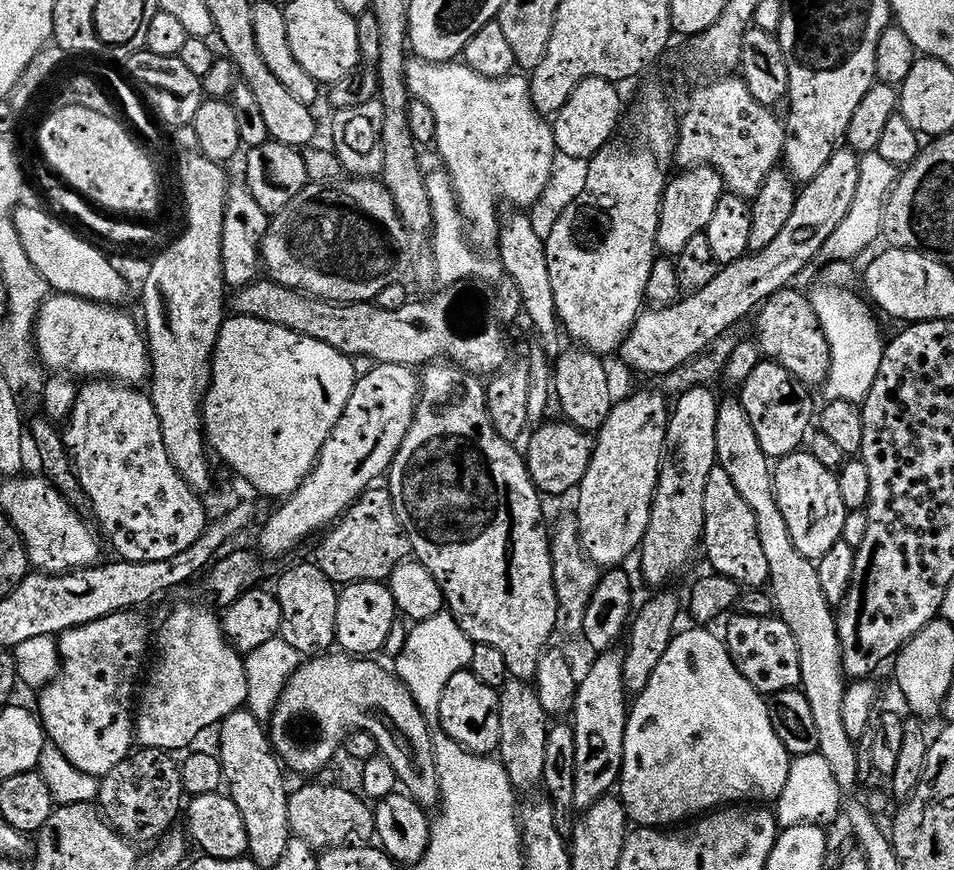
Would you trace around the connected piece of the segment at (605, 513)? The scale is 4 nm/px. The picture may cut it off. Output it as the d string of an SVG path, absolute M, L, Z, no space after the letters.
M632 394L628 399L617 403L613 407L612 412L608 416L608 420L602 425L598 431L598 435L594 440L594 451L592 453L592 461L590 462L588 473L578 487L580 493L580 514L578 513L580 544L583 548L583 555L587 557L597 568L601 570L616 570L620 563L627 558L628 555L635 553L640 547L640 543L644 540L646 534L646 526L650 518L650 510L652 509L652 495L656 493L656 483L660 481L660 469L665 463L664 443L670 440L670 408L664 405L664 400L660 396L637 396Z

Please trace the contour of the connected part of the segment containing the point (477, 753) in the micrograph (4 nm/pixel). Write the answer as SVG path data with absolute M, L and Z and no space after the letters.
M470 670L453 671L447 680L440 694L438 727L473 757L484 758L495 753L500 747L500 692L478 682Z

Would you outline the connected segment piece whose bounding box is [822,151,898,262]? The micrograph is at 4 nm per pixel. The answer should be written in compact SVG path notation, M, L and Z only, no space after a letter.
M877 151L861 155L859 159L858 186L853 202L849 205L841 224L826 238L822 249L823 259L828 262L833 260L856 262L856 259L882 236L880 227L884 221L884 207L888 204L888 198L896 186L898 168L878 155Z

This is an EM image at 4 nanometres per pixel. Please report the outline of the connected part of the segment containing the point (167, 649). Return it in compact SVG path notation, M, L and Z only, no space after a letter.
M180 603L165 620L157 640L155 637L153 651L164 652L164 656L151 668L140 692L138 714L134 716L134 734L141 747L181 752L206 728L217 727L226 717L248 703L245 659L227 640L217 615L215 618L211 611L197 607Z

